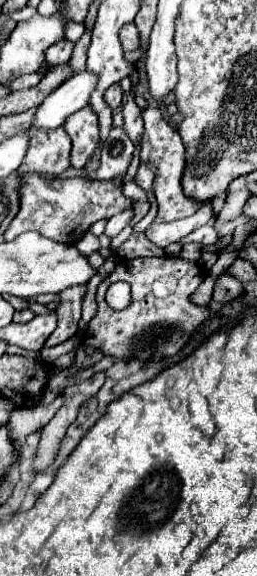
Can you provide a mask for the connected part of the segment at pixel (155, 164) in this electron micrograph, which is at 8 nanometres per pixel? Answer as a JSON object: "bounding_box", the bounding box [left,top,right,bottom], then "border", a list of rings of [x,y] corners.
{"bounding_box":[139,93,203,223],"border":[[[145,93],[143,97],[147,101],[147,109],[143,109],[143,113],[141,113],[145,129],[143,129],[143,135],[141,135],[139,159],[141,162],[146,163],[155,173],[153,192],[155,197],[157,197],[157,203],[159,203],[159,211],[157,211],[155,223],[169,223],[169,221],[193,215],[203,203],[201,201],[193,201],[191,197],[183,195],[181,177],[183,177],[183,171],[185,171],[185,145],[181,141],[181,135],[177,133],[177,129],[173,129],[163,119],[161,109],[157,107],[155,101],[151,101],[151,95]]]}

